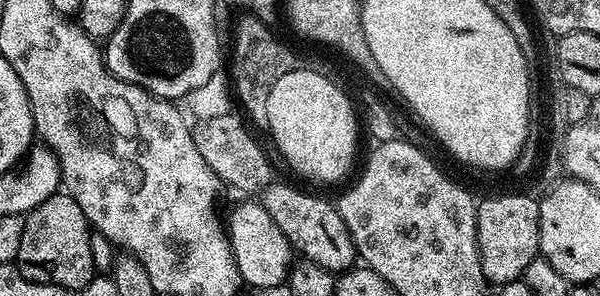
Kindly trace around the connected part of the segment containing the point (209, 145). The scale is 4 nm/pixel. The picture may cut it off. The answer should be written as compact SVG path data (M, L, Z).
M230 112L213 119L200 120L193 129L195 146L201 159L209 163L224 186L232 185L233 188L240 189L243 195L255 195L272 184L273 170L263 154L262 144L257 139L255 142L254 135L243 126L244 118L235 116L234 112Z

